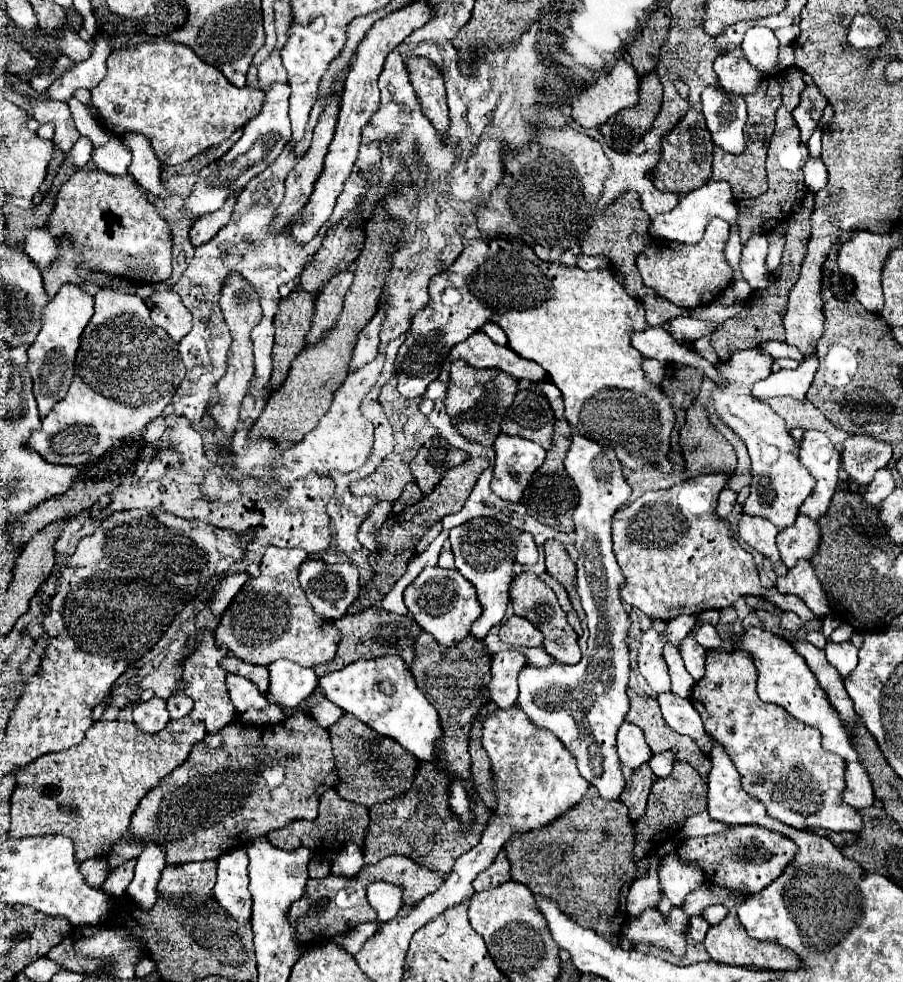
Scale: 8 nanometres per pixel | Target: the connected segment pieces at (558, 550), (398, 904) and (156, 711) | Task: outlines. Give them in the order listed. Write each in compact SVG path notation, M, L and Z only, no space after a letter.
M558 540L546 542L546 544L544 544L544 554L546 554L546 570L548 570L548 574L550 574L552 578L556 578L556 580L566 588L566 592L568 592L568 596L570 596L570 602L572 602L572 608L576 610L576 614L578 614L580 620L582 620L584 610L582 610L582 606L580 606L580 598L578 598L578 592L576 592L576 564L574 564L574 560L570 558L570 554L566 552L566 548L564 548L562 542L558 542Z
M374 882L368 886L368 902L378 912L378 922L388 922L402 908L402 886L390 882Z
M154 696L148 702L136 702L134 706L134 722L140 726L142 732L158 732L162 728L162 702L166 700Z

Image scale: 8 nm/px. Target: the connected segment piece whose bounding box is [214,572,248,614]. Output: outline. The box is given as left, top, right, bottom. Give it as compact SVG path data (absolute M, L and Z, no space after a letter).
M246 572L230 574L228 578L222 580L222 586L218 586L214 592L214 612L216 614L222 614L226 610L226 606L230 604L230 600L236 596L236 592L242 588L246 580L248 580Z

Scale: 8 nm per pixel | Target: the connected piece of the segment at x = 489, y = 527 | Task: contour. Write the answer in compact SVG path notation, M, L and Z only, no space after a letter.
M474 518L466 524L460 524L450 530L450 544L452 552L456 556L456 570L466 576L478 590L478 600L484 606L482 616L472 624L472 634L476 636L486 636L488 630L494 624L500 624L504 614L506 614L506 604L508 604L508 590L512 578L512 568L514 568L514 554L516 554L516 538L522 532L510 524L498 522L494 518Z

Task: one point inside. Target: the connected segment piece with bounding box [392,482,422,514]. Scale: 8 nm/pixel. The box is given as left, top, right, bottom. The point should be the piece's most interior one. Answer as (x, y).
(411, 495)

